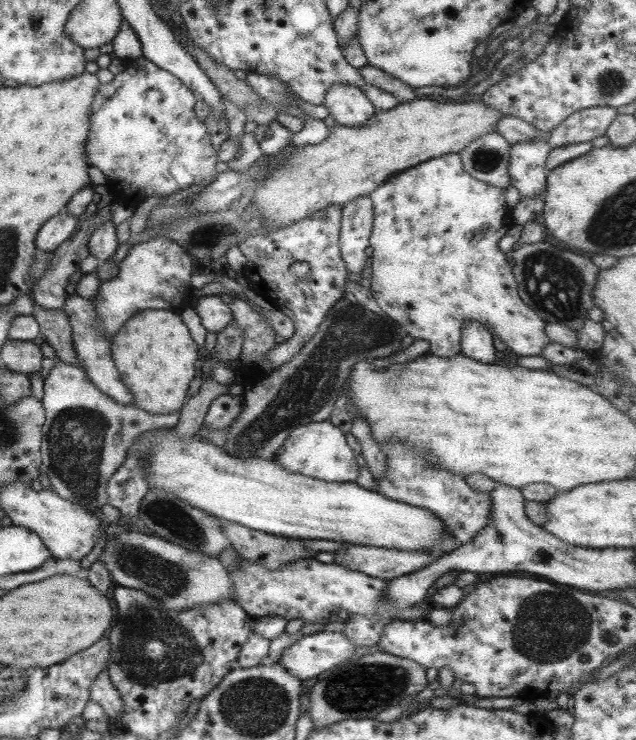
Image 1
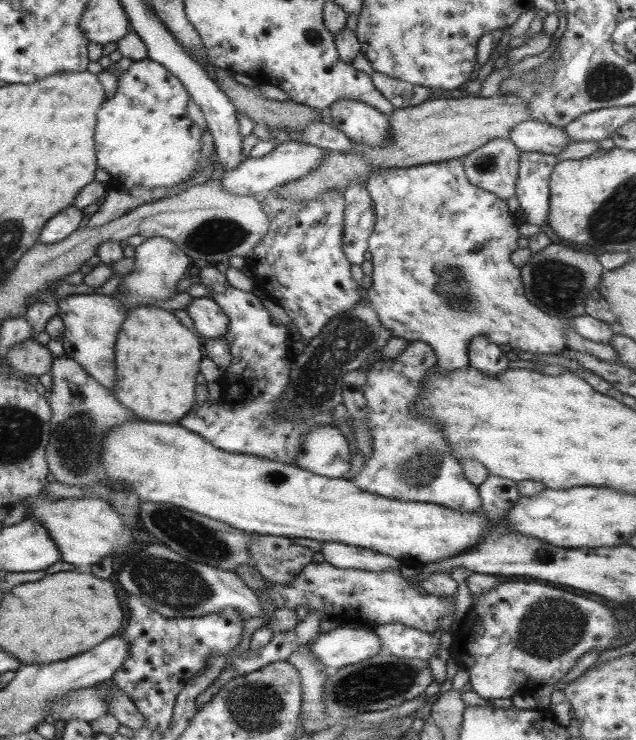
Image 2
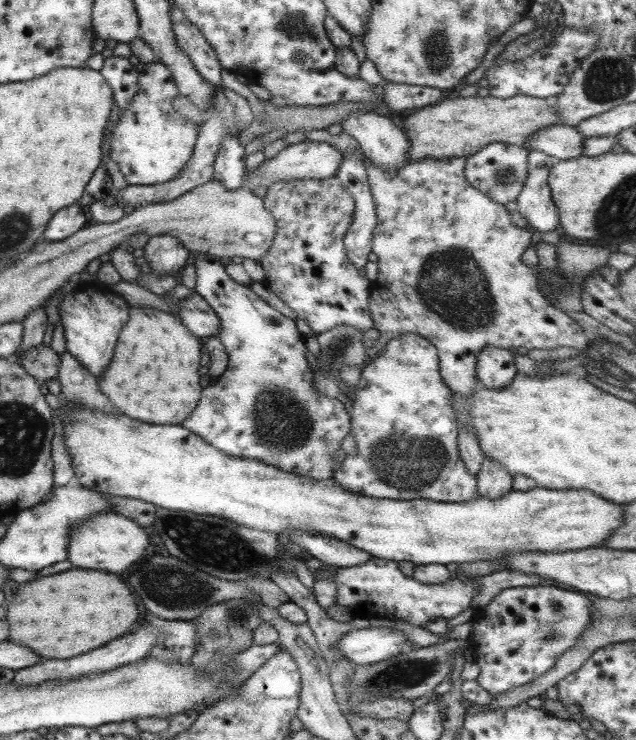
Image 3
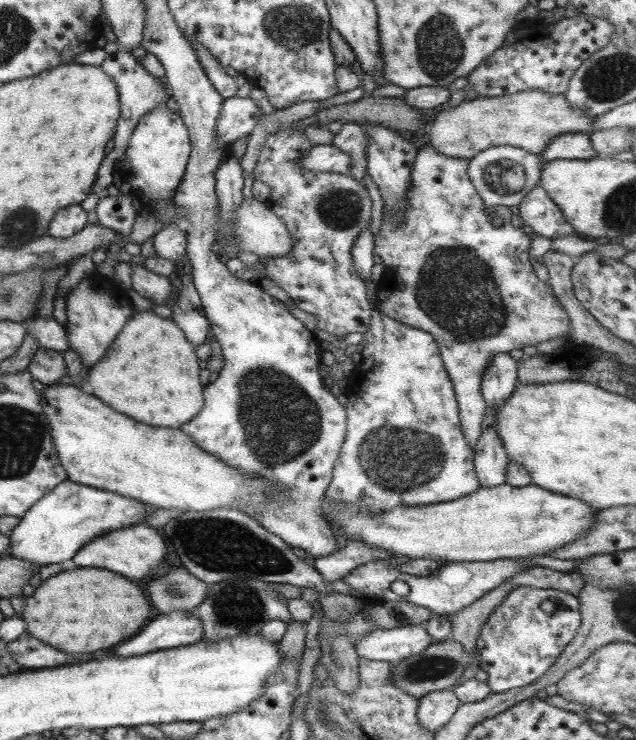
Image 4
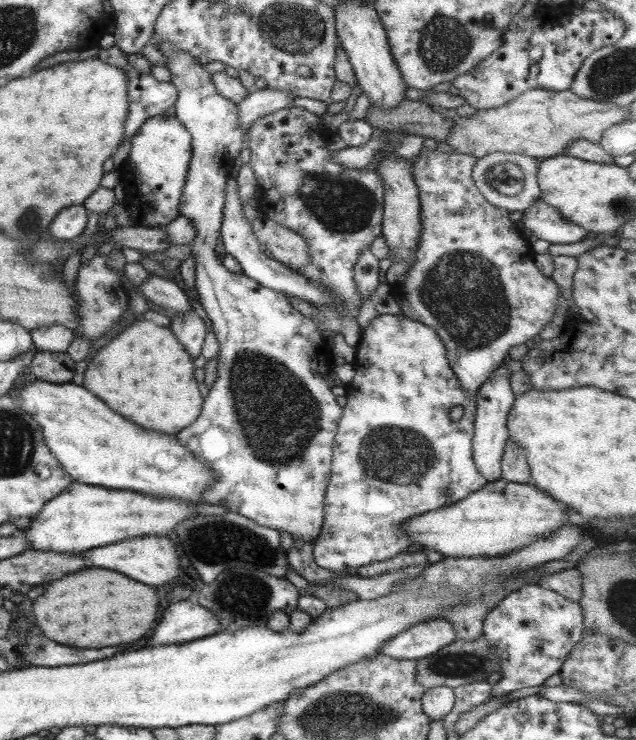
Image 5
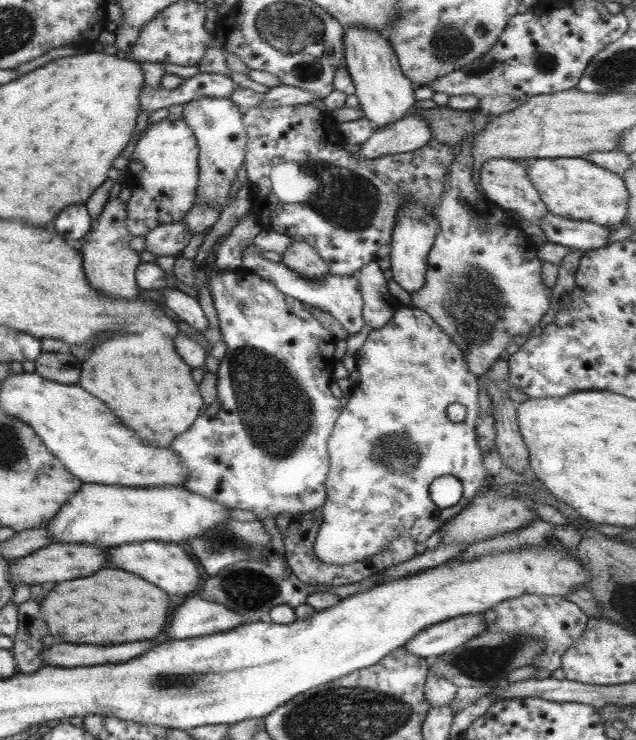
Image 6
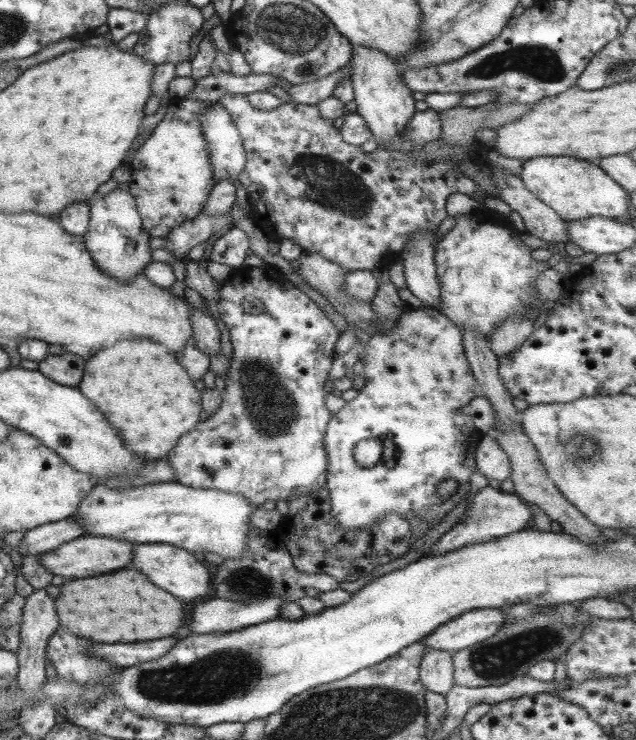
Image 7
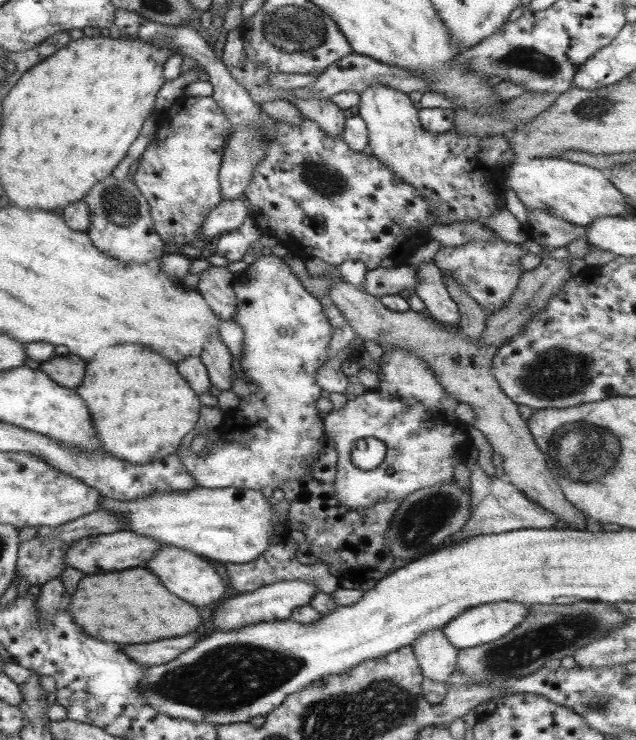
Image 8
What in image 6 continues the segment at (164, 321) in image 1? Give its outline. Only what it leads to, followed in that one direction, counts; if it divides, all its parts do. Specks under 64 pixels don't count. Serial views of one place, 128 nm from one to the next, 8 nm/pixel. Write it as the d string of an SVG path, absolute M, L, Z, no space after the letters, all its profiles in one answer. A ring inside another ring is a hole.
M147 328L143 332L129 334L127 338L109 338L95 346L93 352L82 361L77 385L91 393L91 396L99 398L103 404L107 404L107 408L111 408L111 412L121 420L121 424L131 428L143 442L159 448L165 448L175 436L185 432L205 406L199 396L197 384L191 380L189 366L175 354L171 338L163 334L155 336L153 332L147 332Z

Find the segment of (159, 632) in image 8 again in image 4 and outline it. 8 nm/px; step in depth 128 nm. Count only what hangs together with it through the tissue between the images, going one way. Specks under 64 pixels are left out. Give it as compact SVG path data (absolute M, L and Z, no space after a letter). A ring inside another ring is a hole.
M75 568L69 572L59 572L55 578L47 578L31 596L23 598L20 618L23 618L25 632L29 636L73 656L105 650L131 638L145 624L147 616L147 600L135 584L119 578L115 572Z

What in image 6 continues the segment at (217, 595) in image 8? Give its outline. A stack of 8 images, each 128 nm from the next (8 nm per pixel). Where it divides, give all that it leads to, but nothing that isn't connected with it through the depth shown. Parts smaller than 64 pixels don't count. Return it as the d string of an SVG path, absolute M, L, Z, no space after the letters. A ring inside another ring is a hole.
M147 540L147 542L143 542L143 544L121 544L121 546L117 545L115 548L109 548L109 550L107 550L107 562L113 564L115 568L119 568L119 570L125 570L125 572L131 572L131 574L141 576L141 580L147 580L147 582L155 584L157 588L161 588L161 590L167 592L167 594L181 596L181 594L191 592L191 588L197 586L197 578L199 578L199 576L201 576L201 580L203 580L201 569L193 558L187 556L187 554L189 553L185 546Z

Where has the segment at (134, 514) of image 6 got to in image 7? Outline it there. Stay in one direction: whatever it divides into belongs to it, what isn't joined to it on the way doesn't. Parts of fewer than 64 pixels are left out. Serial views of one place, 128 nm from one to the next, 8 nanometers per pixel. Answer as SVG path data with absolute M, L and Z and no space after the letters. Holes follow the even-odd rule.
M175 481L157 484L146 484L140 487L107 488L94 485L91 492L83 497L79 508L71 518L79 523L85 535L110 537L133 544L169 544L182 548L187 552L215 554L223 560L237 560L244 549L244 538L249 528L249 517L255 512L245 498L235 493L222 492L215 489L189 488Z

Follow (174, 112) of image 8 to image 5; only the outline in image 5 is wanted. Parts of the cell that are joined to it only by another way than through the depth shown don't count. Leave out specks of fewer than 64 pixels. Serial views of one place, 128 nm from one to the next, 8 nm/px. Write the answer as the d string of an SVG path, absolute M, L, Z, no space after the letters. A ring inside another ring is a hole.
M156 114L141 123L139 132L129 142L129 156L118 170L123 202L128 206L128 226L160 227L179 216L181 187L192 154L190 142L190 134L174 116Z

